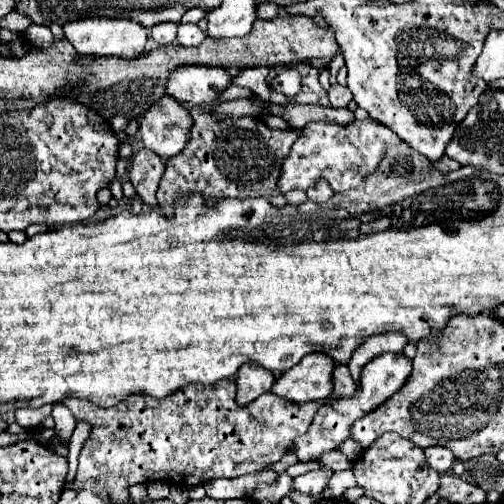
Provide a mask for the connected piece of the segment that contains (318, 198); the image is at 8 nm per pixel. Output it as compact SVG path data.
M319 181L315 187L311 187L309 191L307 191L307 197L311 199L311 201L315 201L315 203L325 203L327 199L331 199L335 195L335 191L331 191L331 187L327 185L327 181Z

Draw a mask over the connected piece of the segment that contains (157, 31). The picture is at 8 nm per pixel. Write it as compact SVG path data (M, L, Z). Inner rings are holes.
M159 23L151 29L151 39L159 45L171 45L177 35L177 23Z

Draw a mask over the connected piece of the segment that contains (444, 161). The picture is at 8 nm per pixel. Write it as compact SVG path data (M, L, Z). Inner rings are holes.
M443 155L439 161L435 161L435 163L433 163L433 167L435 167L437 171L441 171L441 173L449 173L449 171L455 171L455 169L459 169L461 165L459 165L457 161L449 159L447 155Z

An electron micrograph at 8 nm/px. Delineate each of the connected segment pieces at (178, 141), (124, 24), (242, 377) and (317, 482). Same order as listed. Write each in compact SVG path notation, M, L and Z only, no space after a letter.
M165 95L145 113L141 121L143 145L155 151L161 159L169 159L185 147L189 127L191 117L187 109L173 97Z
M89 17L79 19L63 25L65 37L75 47L79 55L91 55L91 57L123 57L123 59L135 59L145 53L145 43L149 39L149 31L143 29L139 23L131 19L107 19L107 17Z
M245 363L239 371L237 371L237 405L249 405L251 401L255 401L259 395L271 391L273 387L273 373L257 367L253 363Z
M321 465L319 469L313 469L305 475L299 475L293 483L293 489L301 491L301 493L309 493L309 495L319 495L323 491L323 487L327 485L327 481L331 479L327 475L333 475L333 469L329 469L327 465Z

